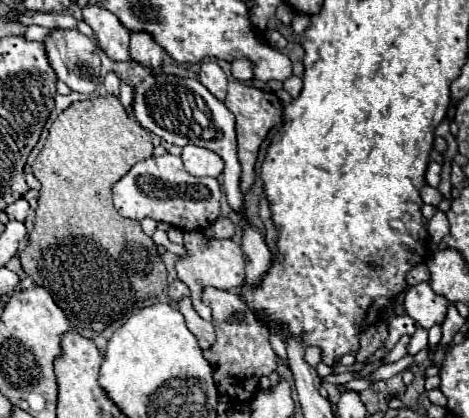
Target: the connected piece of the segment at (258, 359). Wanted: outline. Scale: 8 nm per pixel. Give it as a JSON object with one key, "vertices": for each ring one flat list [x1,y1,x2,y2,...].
{"vertices":[[204,288,202,302,212,308,216,344,212,354,204,354,210,364,214,364,214,382,222,396,228,396,232,402,250,402,258,390,258,380,268,376,276,368,276,354,268,342,268,326,242,302,242,298,230,290]]}

